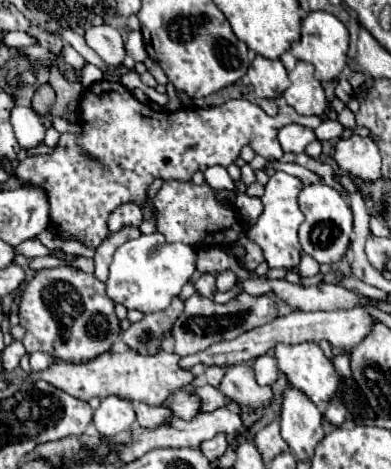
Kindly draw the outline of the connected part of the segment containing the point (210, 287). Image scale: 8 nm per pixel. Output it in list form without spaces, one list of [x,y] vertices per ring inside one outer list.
[[[202,275],[196,283],[194,283],[196,291],[206,297],[206,299],[214,299],[214,293],[216,293],[216,277],[214,275]]]

